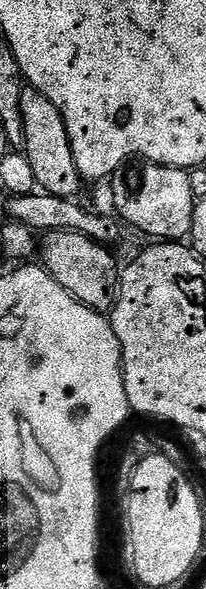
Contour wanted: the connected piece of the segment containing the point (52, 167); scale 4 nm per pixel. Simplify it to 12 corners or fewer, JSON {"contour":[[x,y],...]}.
{"contour":[[22,90],[24,155],[38,188],[77,197],[64,118],[44,94]]}

